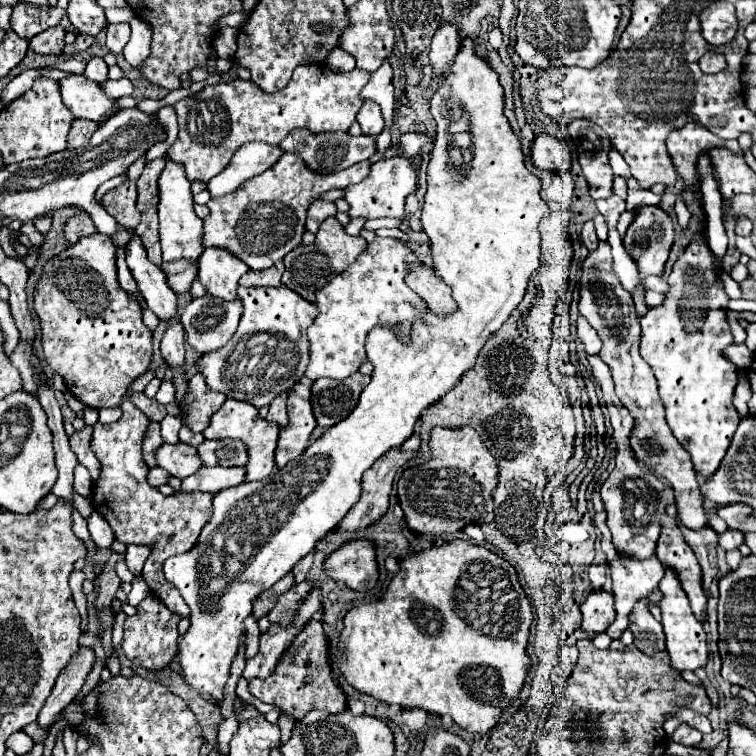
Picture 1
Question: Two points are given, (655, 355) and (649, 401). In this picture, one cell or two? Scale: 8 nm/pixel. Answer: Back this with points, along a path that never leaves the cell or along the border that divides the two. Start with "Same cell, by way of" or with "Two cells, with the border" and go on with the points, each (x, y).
Two cells, with the border (639, 320), (642, 326), (640, 353), (644, 361), (654, 370), (659, 396), (663, 406), (666, 408), (665, 418), (672, 430), (672, 434)

